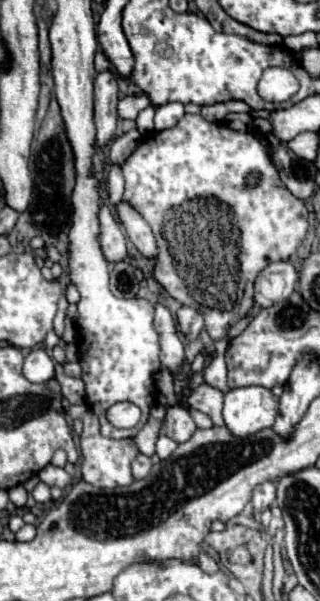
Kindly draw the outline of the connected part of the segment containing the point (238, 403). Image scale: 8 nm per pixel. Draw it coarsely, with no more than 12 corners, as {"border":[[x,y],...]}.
{"border":[[264,387],[230,389],[224,425],[248,437],[274,425],[278,399]]}

